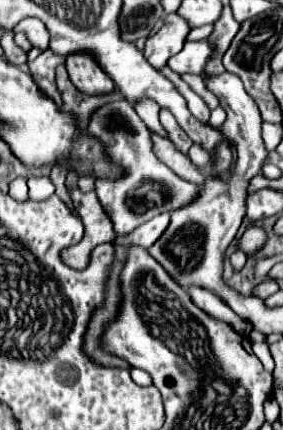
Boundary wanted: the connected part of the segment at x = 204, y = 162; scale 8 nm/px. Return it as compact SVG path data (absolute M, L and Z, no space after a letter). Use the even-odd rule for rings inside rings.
M193 143L188 151L191 161L198 167L207 166L210 162L210 155L200 145Z

